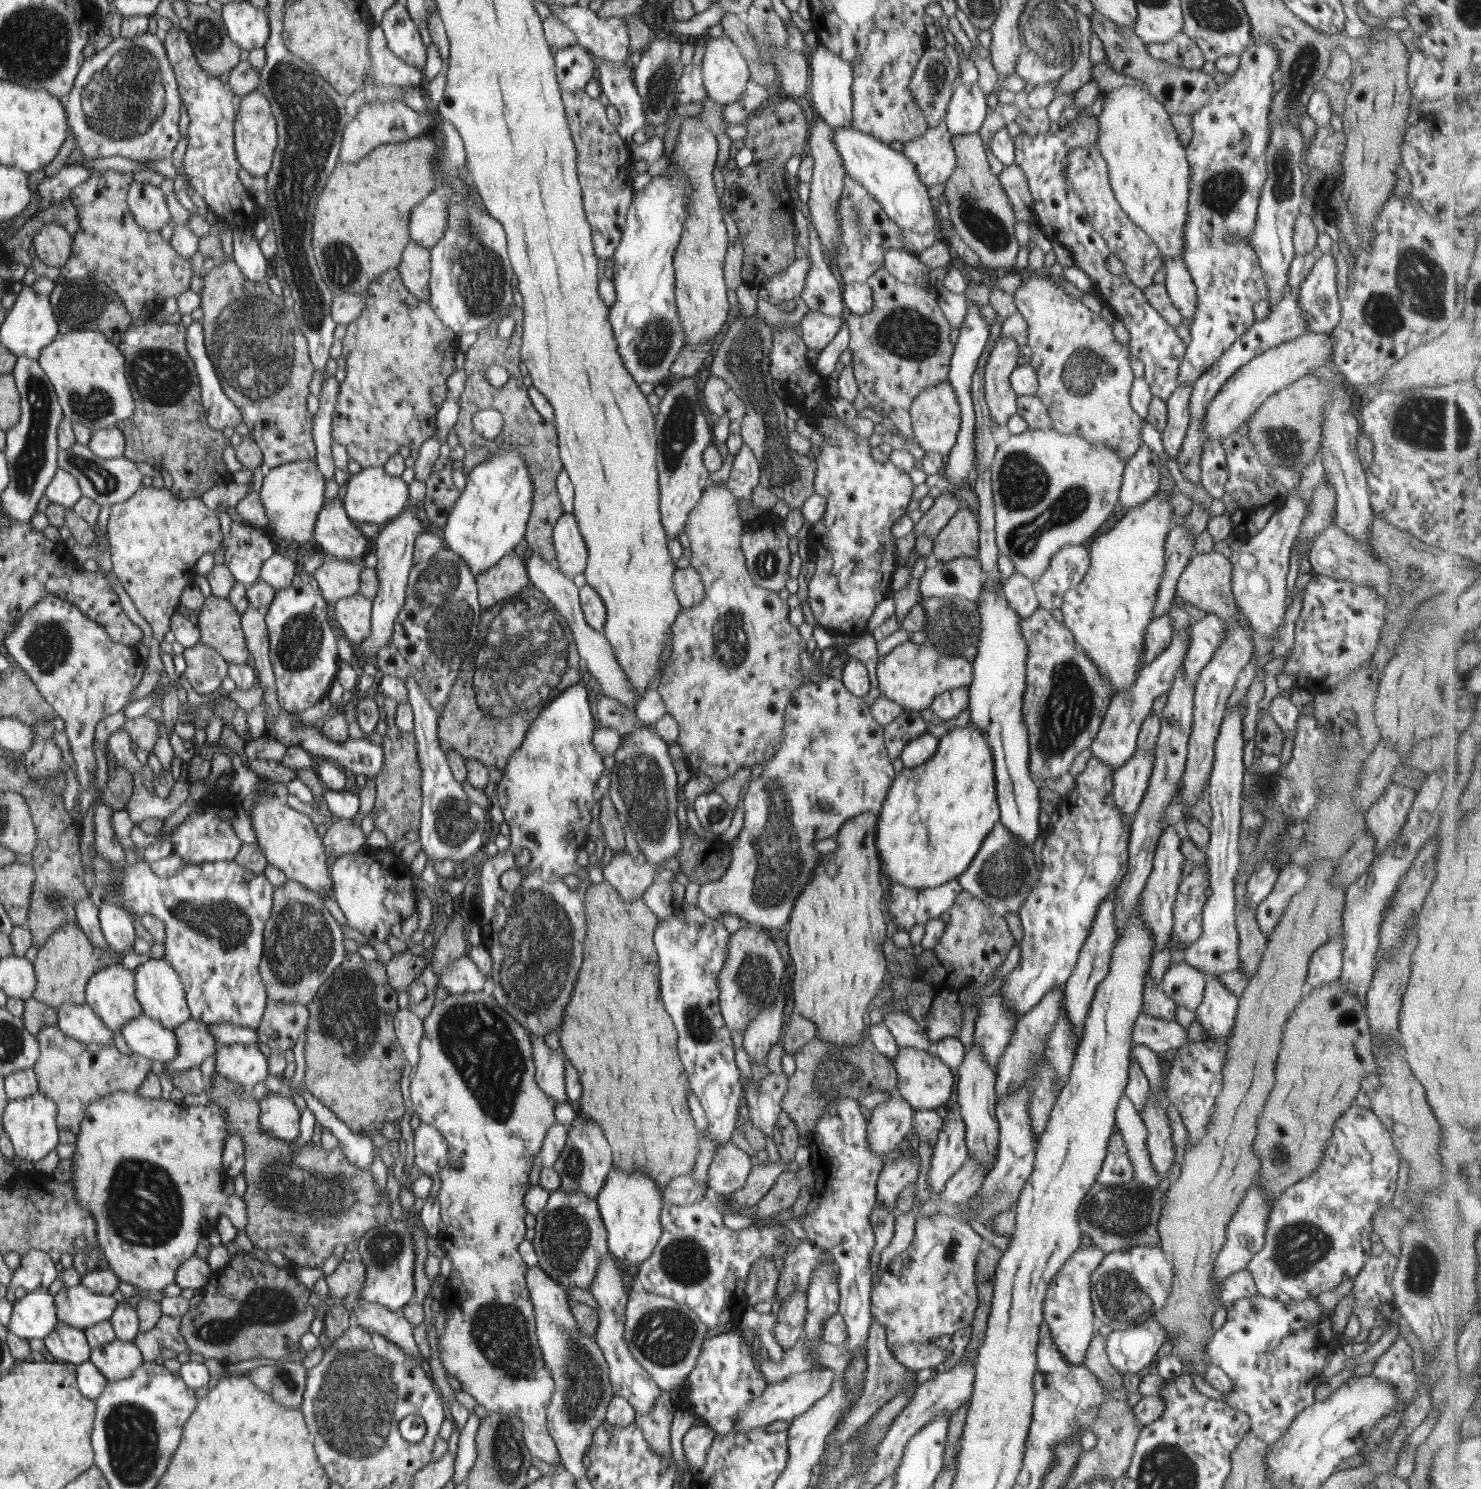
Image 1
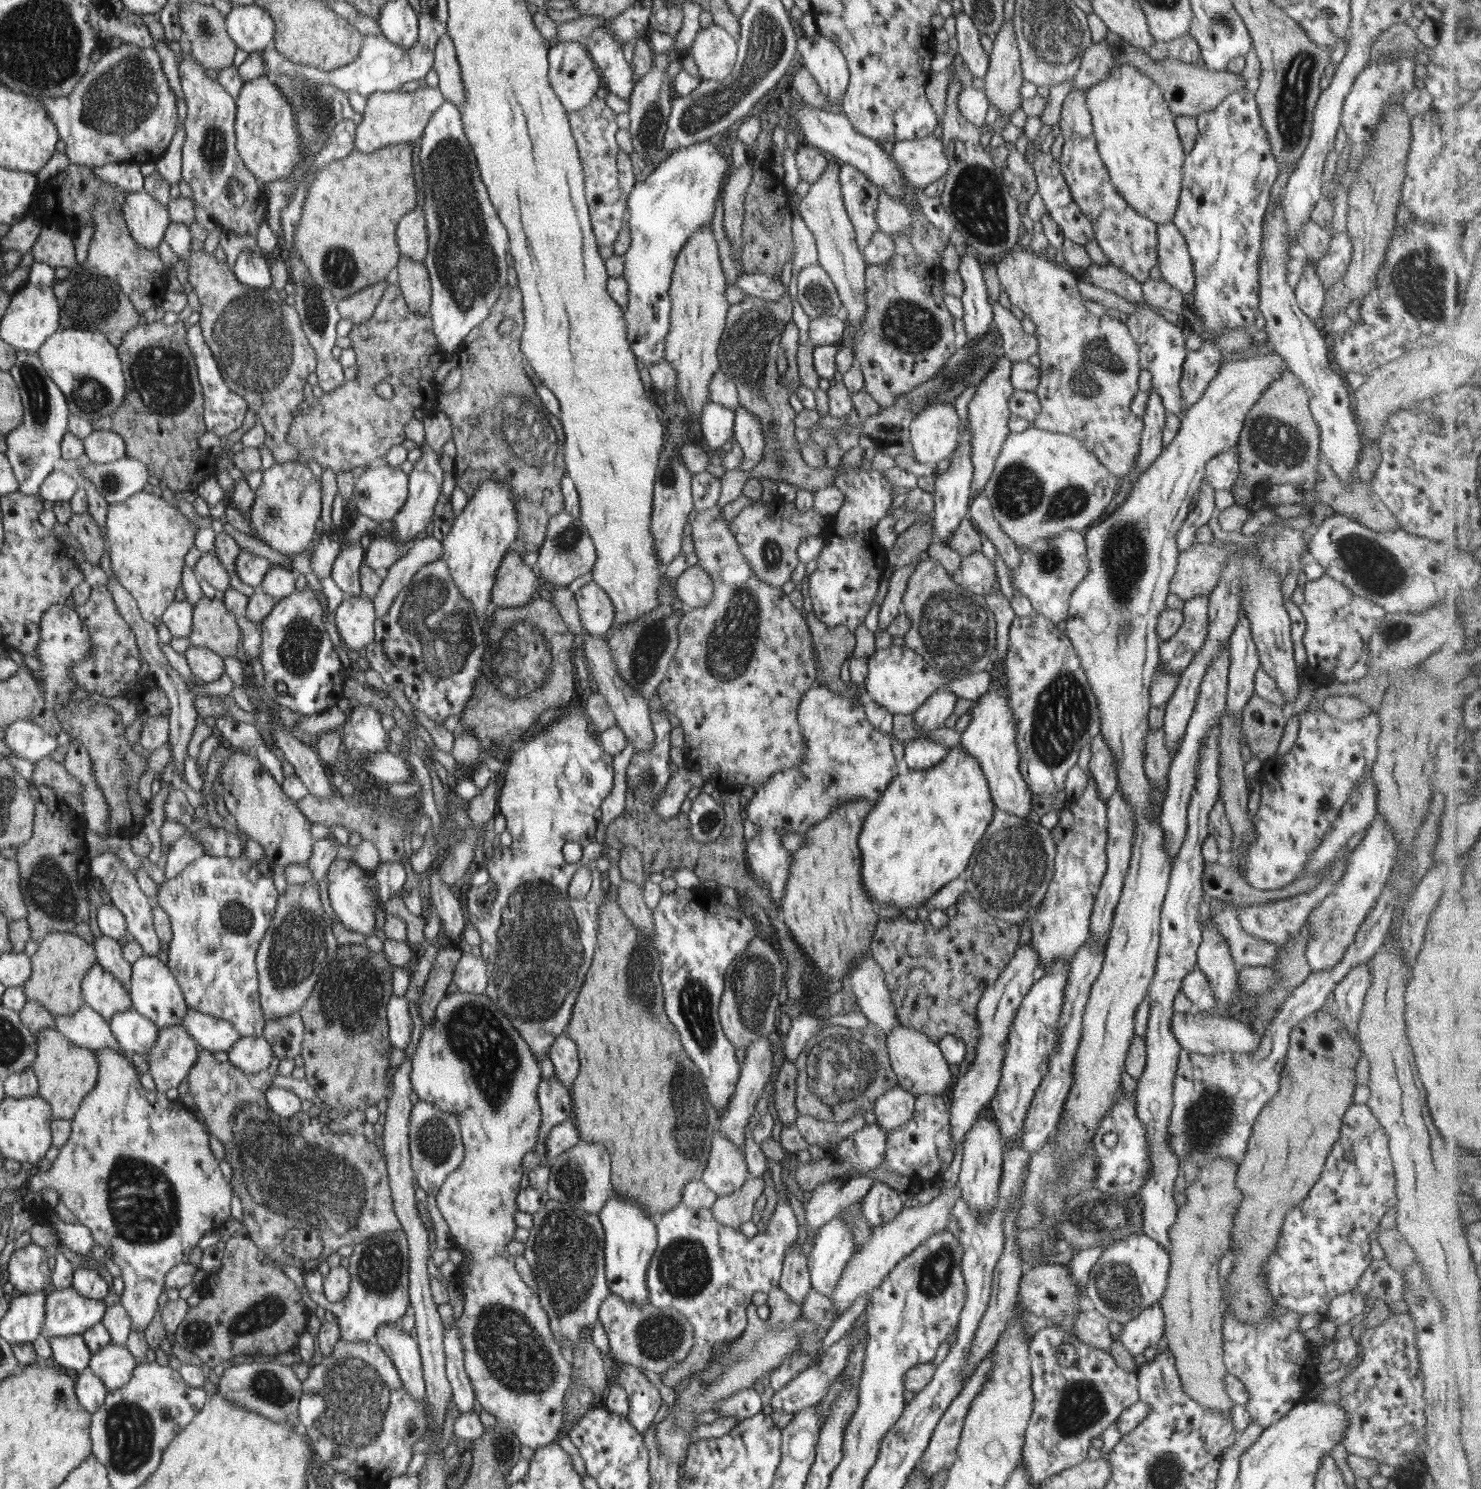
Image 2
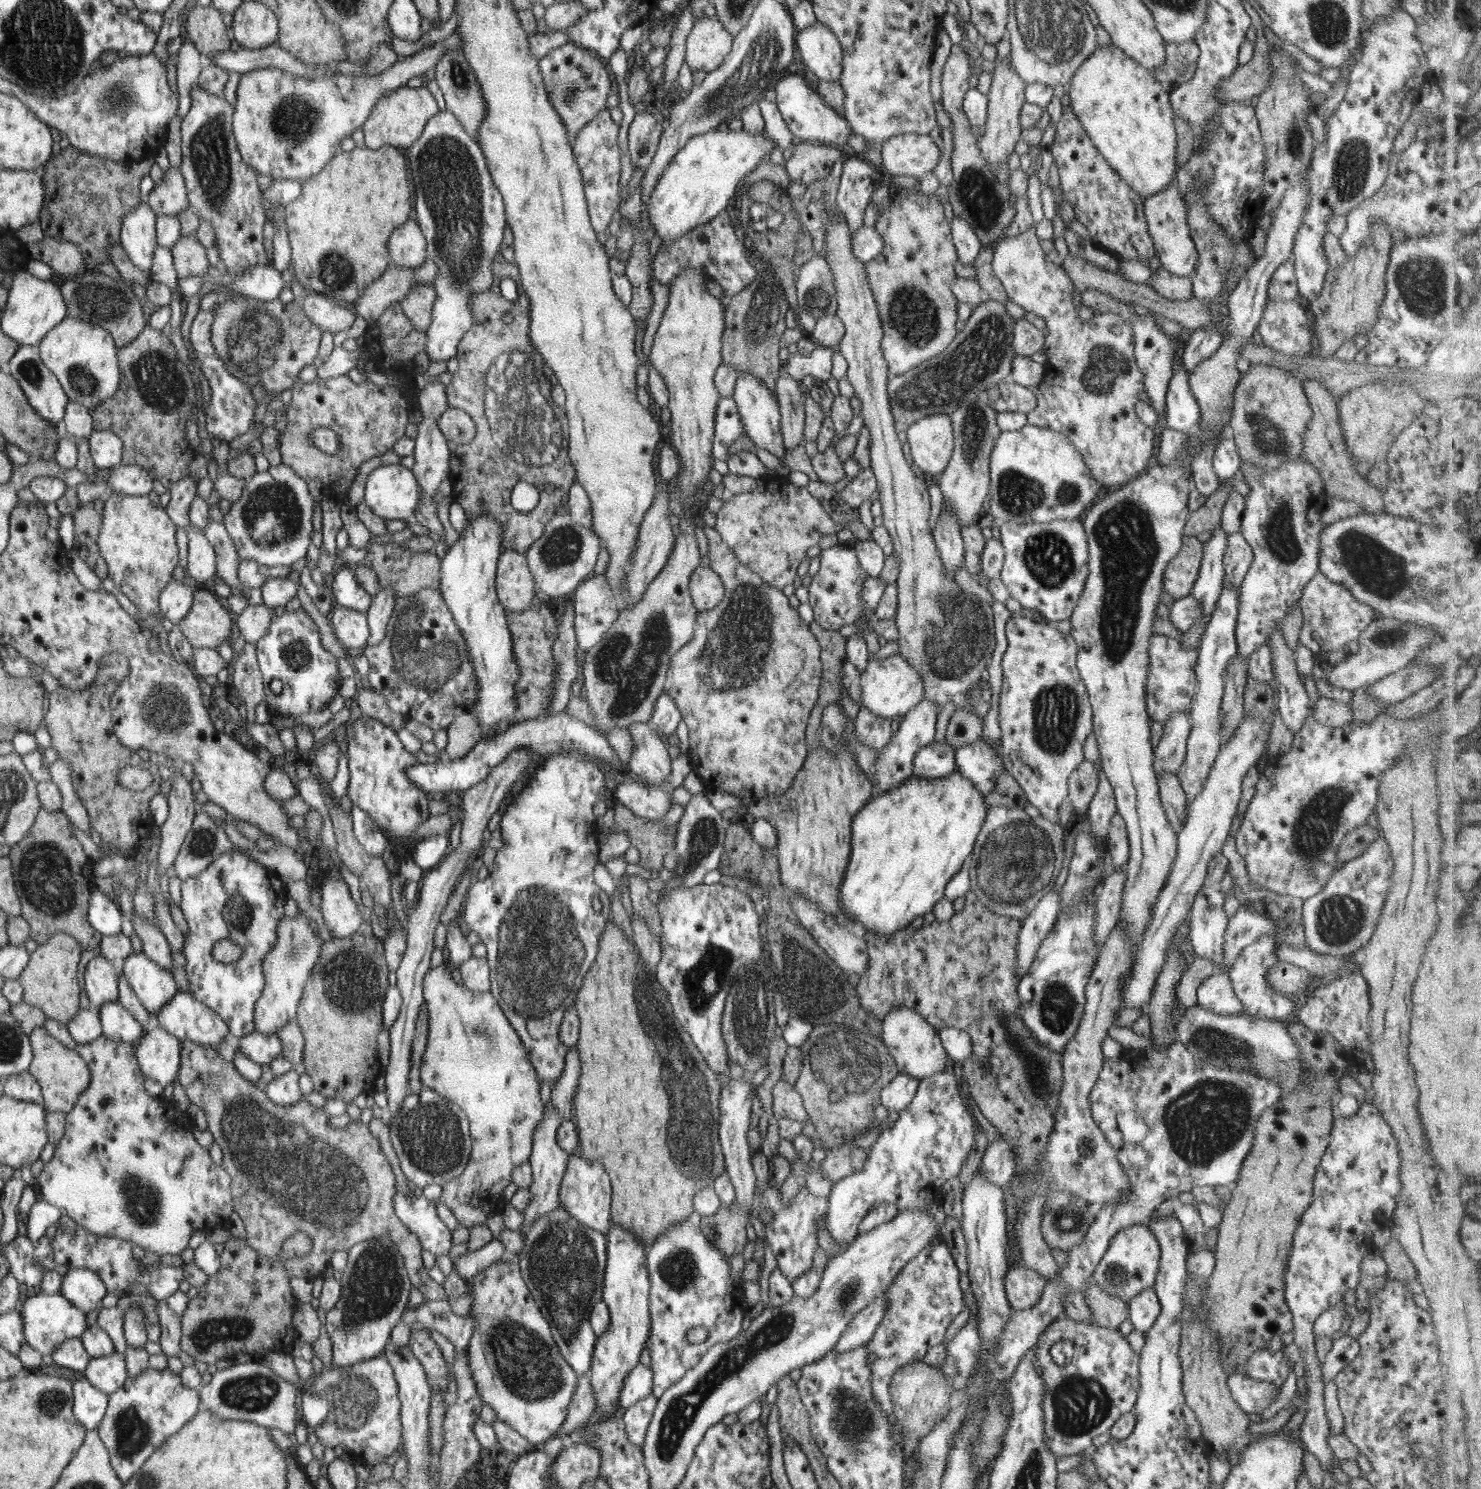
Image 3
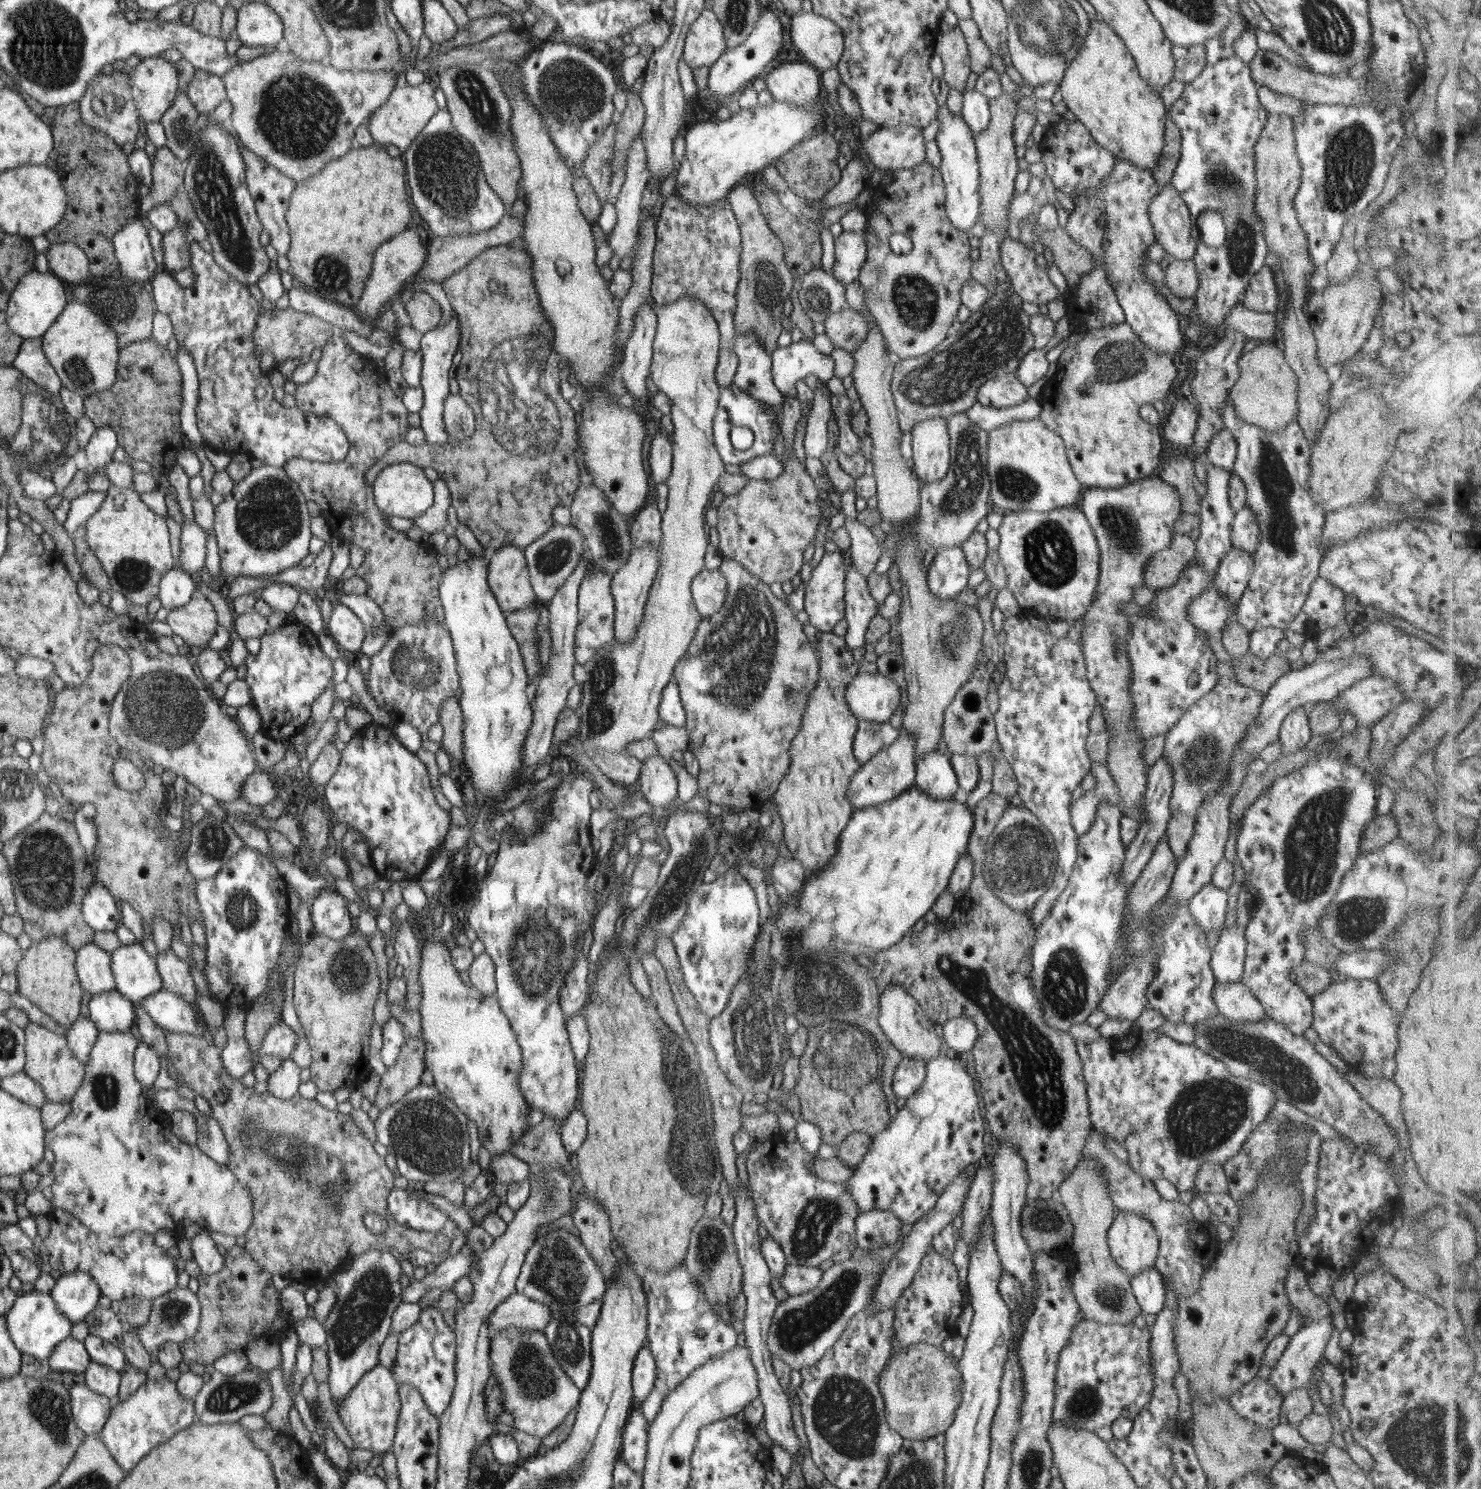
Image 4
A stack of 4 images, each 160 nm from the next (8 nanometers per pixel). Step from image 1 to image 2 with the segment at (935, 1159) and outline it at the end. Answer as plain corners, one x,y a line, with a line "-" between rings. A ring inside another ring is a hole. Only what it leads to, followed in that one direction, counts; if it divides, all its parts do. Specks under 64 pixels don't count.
1032,940
1026,944
1019,945
998,979
984,991
984,996
977,1004
977,1019
979,1022
979,1039
977,1044
977,1055
969,1067
967,1073
962,1077
955,1077
952,1089
952,1103
949,1104
948,1114
952,1125
953,1145
959,1145
960,1139
973,1127
978,1120
978,1113
984,1106
989,1105
996,1094
1000,1084
1003,1060
1007,1053
1007,1042
1014,1015
1024,996
1028,994
1029,988
1035,984
1037,977
1036,967
1039,958
1035,951

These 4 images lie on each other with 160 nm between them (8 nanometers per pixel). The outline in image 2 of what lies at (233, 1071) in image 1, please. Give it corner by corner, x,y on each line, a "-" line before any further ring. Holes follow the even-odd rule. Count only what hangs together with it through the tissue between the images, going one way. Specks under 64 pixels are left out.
240,1037
227,1051
229,1060
245,1075
267,1070
268,1064
273,1062
273,1046
262,1037

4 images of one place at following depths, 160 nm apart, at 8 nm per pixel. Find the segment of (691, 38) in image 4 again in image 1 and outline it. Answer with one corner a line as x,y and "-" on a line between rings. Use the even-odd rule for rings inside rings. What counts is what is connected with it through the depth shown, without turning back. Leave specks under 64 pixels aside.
728,36
707,40
701,71
707,96
724,108
740,98
751,79
746,59

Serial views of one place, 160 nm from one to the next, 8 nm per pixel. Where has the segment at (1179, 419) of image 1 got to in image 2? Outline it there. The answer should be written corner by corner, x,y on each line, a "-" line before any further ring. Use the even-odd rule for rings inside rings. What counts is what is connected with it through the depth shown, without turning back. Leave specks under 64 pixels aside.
1206,340
1198,350
1188,352
1183,365
1182,379
1178,383
1180,398
1184,400
1182,417
1200,400
1210,382
1218,375
1222,356
1219,348
1210,345

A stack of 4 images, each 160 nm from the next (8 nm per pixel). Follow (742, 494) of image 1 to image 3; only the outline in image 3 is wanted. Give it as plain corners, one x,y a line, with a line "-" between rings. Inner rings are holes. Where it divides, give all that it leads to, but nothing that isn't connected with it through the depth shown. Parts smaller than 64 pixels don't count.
740,374
737,375
736,388
733,394
734,402
738,406
740,418
742,418
742,426
744,426
744,432
756,446
768,450
770,454
774,454
784,460
787,449
783,443
781,434
781,416
779,405
777,402
777,396
774,396
764,384
760,384
758,378
754,378
752,374

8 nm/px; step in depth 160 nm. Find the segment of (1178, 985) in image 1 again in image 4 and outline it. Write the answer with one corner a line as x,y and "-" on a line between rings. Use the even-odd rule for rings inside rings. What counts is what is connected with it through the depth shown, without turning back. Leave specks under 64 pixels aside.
1215,982
1213,997
1218,1005
1219,1014
1225,1019
1235,1020
1236,1022
1258,1022
1267,1018
1266,1009
1263,1004
1249,991
1249,988
1242,983
1228,983
1220,985

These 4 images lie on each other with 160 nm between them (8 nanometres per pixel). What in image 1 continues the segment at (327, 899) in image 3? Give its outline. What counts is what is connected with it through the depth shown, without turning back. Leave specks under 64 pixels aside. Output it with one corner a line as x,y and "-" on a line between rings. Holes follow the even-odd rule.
364,845
356,853
337,858
332,873
332,890
347,924
364,936
386,942
392,924
404,923
418,908
412,872
390,850

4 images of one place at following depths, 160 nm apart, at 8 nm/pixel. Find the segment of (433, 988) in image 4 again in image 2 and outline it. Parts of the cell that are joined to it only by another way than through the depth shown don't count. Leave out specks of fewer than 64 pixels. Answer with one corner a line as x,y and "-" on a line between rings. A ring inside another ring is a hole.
456,991
452,994
444,995
436,1007
435,1019
428,1026
417,1032
416,1042
411,1051
411,1083
413,1090
419,1096
419,1100
429,1102
431,1105
448,1111
448,1114
454,1114
458,1125
460,1125
460,1138
462,1137
462,1146
464,1145
464,1158
456,1170
453,1170
442,1183
442,1186
436,1192
437,1207
439,1208
444,1220
447,1222
451,1235
453,1246
461,1246
462,1252
469,1250
472,1253
472,1263
470,1271
464,1272
461,1267
457,1273
456,1280
462,1288
464,1294
464,1307
462,1316
456,1320
456,1328
460,1334
460,1344
462,1344
462,1354
464,1354
464,1367
466,1376
472,1384
475,1400
480,1402
482,1408
493,1414
498,1421
506,1423
519,1437
523,1446
527,1446
534,1451
539,1448
548,1447
555,1444
560,1438
564,1428
564,1396
570,1390
570,1377
572,1377
573,1365
571,1360
566,1360
566,1355
560,1352
560,1346
556,1344
555,1335
551,1332
550,1318
547,1310
539,1303
539,1295
533,1291
520,1276
515,1267
515,1259
506,1251
506,1244
512,1240
517,1224
515,1223
515,1214
518,1211
516,1199
520,1192
520,1180
524,1176
525,1169
522,1168
522,1160
530,1151
534,1151
538,1144
539,1126
543,1123
542,1106
539,1104
538,1090
541,1083
540,1063
535,1053
531,1051
531,1045
520,1036
515,1025
508,1020
507,1015
494,1003
494,1001
485,993
465,993

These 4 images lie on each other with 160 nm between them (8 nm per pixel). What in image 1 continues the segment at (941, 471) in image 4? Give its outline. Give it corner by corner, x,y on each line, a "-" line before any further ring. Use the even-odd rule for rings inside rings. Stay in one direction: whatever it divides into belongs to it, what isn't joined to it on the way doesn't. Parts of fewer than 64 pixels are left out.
946,380
934,387
926,388
920,392
912,402
910,416
912,431
914,431
915,442
918,443
925,452
938,452
938,454
948,454
958,440
960,432
961,410
956,391
952,389
950,381

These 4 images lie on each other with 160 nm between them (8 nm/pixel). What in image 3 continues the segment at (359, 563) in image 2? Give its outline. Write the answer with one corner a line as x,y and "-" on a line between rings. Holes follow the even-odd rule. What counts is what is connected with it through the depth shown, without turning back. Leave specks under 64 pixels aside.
342,567
333,582
333,595
340,606
366,612
374,596
356,580
353,569

